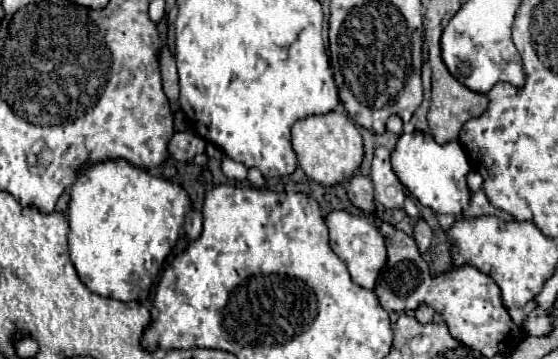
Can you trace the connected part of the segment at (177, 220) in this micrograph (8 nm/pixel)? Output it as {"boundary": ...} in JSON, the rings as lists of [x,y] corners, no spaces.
{"boundary":[[[105,159],[83,165],[69,189],[67,205],[69,255],[79,279],[97,295],[119,301],[145,301],[163,269],[167,255],[179,239],[179,231],[189,209],[191,199],[181,185],[149,175],[145,169],[135,167],[125,159]]]}

